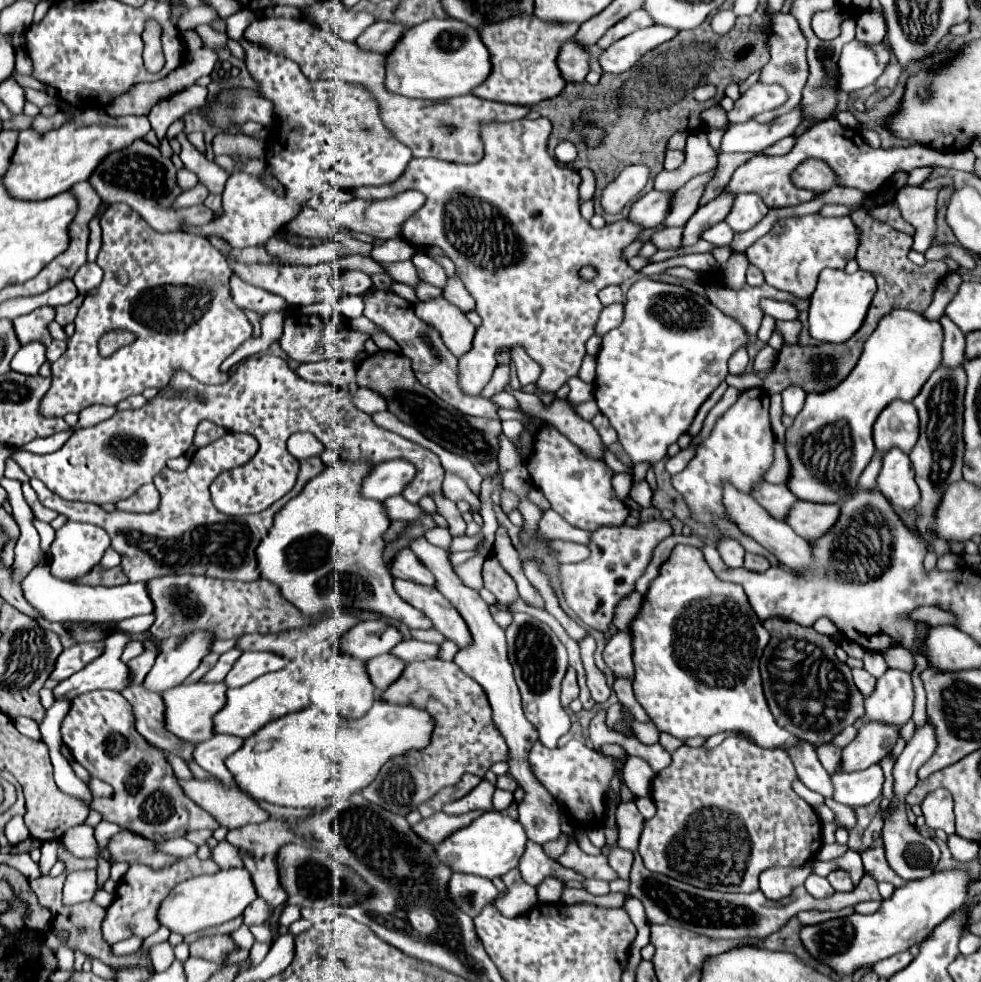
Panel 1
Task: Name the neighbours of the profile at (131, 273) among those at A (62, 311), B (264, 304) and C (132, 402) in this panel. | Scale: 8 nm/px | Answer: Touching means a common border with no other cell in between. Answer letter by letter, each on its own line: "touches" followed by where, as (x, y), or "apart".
A: touches (79, 309)
B: touches (230, 294)
C: touches (127, 396)

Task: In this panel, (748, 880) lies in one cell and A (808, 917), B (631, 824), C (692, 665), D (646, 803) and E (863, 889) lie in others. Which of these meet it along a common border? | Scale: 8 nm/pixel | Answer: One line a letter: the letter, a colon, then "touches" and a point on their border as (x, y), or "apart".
A: apart
B: touches (639, 835)
C: touches (762, 746)
D: touches (655, 811)
E: touches (692, 884)

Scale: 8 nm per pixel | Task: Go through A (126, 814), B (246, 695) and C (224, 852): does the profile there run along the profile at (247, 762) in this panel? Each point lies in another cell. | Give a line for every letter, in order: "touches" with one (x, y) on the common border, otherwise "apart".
A: apart
B: touches (273, 720)
C: apart

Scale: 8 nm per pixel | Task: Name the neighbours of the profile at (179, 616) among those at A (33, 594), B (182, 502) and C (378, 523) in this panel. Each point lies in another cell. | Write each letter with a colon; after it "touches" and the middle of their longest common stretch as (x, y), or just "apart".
A: touches (150, 597)
B: touches (205, 576)
C: touches (283, 595)

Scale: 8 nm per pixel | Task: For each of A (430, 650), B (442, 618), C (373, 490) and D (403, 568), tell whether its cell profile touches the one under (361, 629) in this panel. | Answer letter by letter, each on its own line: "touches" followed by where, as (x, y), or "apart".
A: touches (396, 645)
B: apart
C: apart
D: apart

